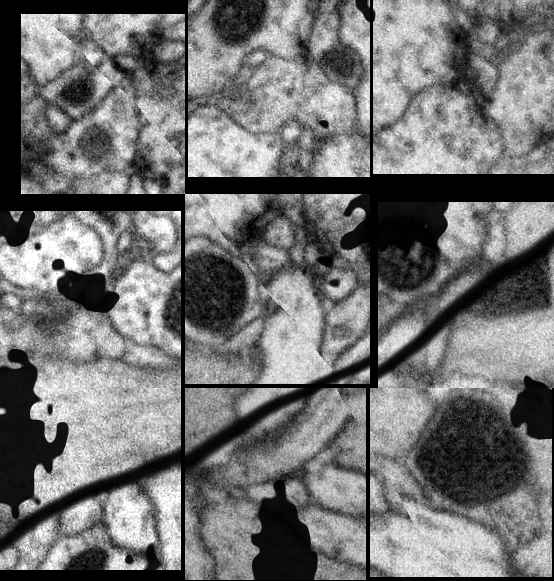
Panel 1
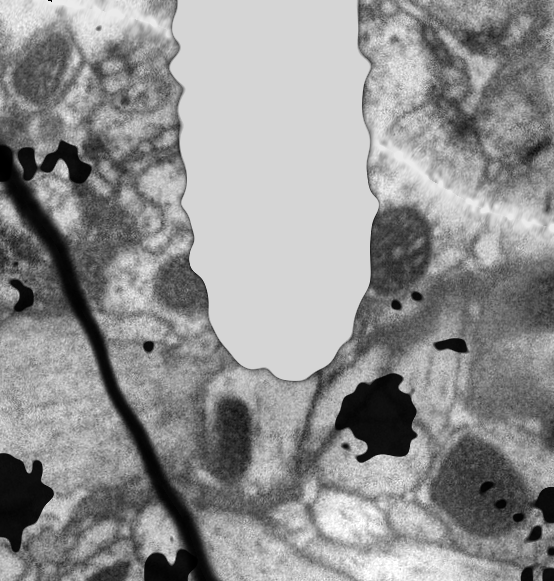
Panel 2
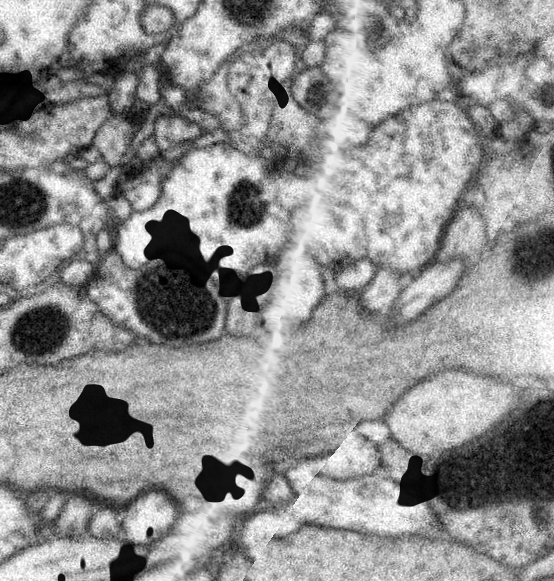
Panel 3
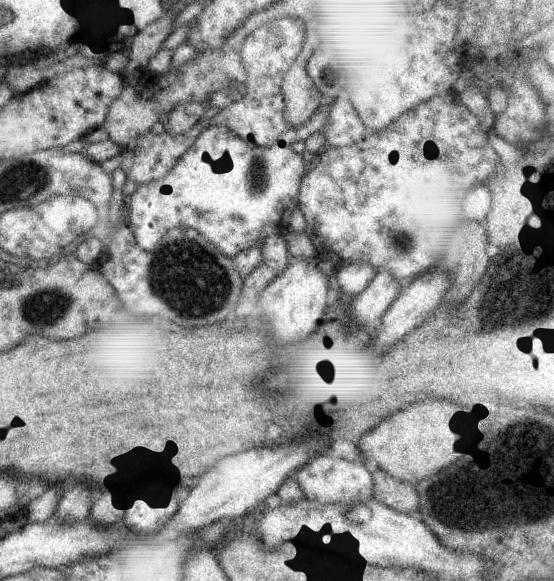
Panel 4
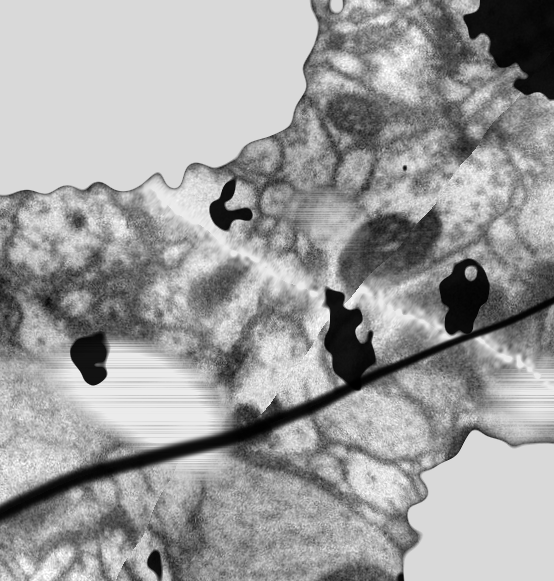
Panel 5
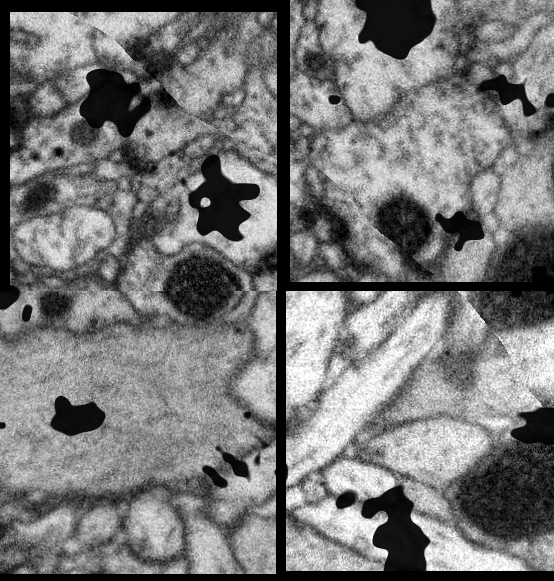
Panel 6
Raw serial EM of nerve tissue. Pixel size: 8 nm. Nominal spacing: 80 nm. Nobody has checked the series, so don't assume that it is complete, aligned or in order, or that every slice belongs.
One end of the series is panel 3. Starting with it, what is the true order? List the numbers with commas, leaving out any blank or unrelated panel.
3, 4, 6, 1, 2, 5

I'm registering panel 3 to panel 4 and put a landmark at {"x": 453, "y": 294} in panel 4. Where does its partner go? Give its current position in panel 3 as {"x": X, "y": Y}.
{"x": 447, "y": 297}

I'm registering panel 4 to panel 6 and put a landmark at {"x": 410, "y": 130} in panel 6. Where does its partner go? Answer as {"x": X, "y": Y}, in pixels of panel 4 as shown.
{"x": 410, "y": 149}

